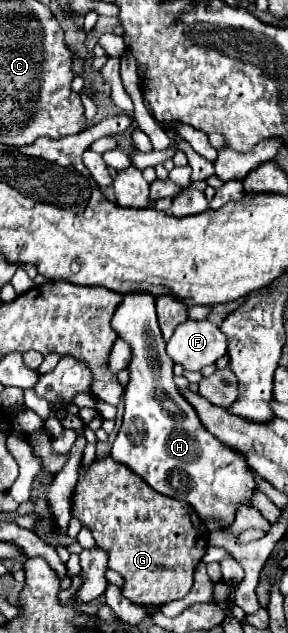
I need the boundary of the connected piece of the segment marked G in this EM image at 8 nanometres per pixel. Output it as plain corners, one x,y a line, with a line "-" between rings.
104,458
80,476
72,496
72,514
92,530
96,544
108,550
108,566
124,578
122,594
134,604
162,606
190,592
194,568
206,550
208,530
184,500
156,494
130,468

